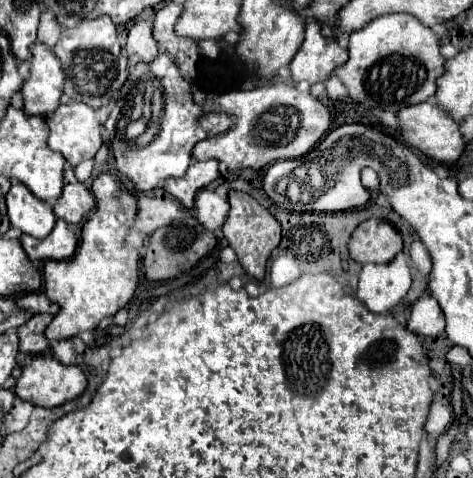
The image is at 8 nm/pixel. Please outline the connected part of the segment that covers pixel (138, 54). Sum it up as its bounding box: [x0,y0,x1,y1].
[125,20,159,64]

